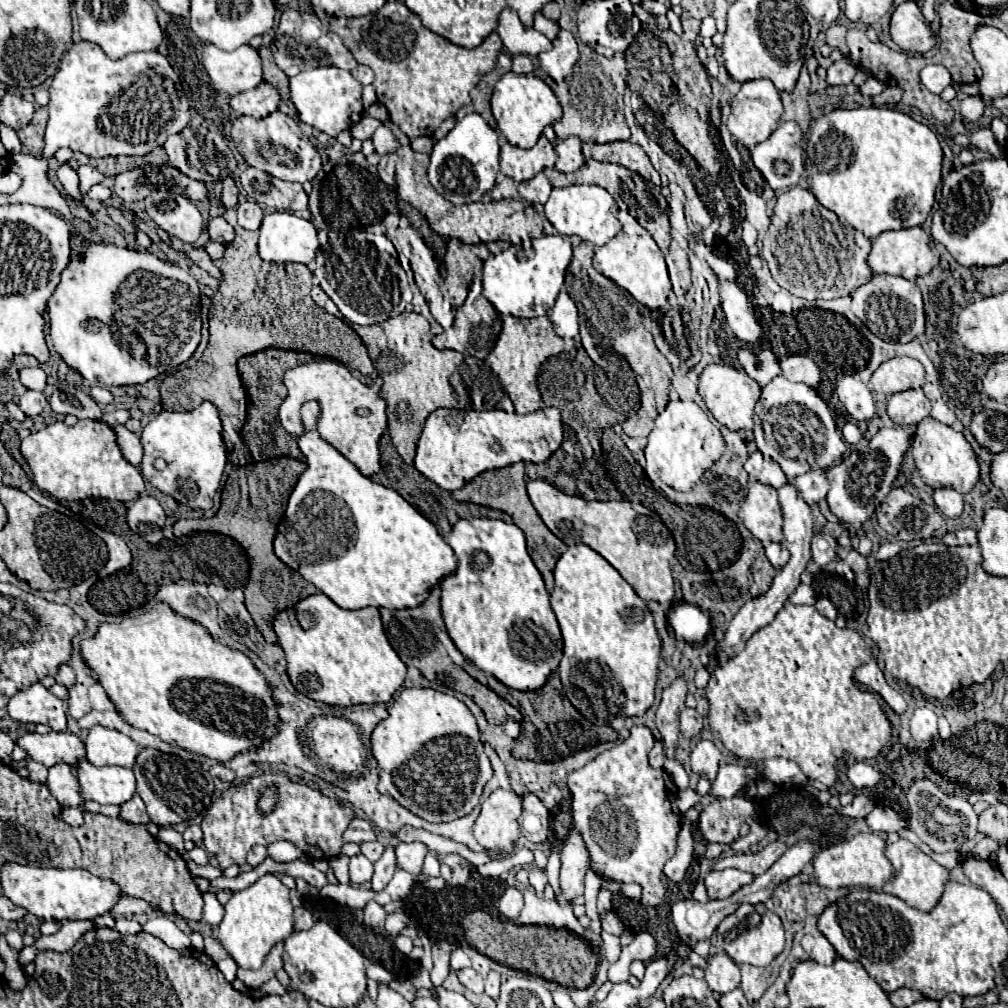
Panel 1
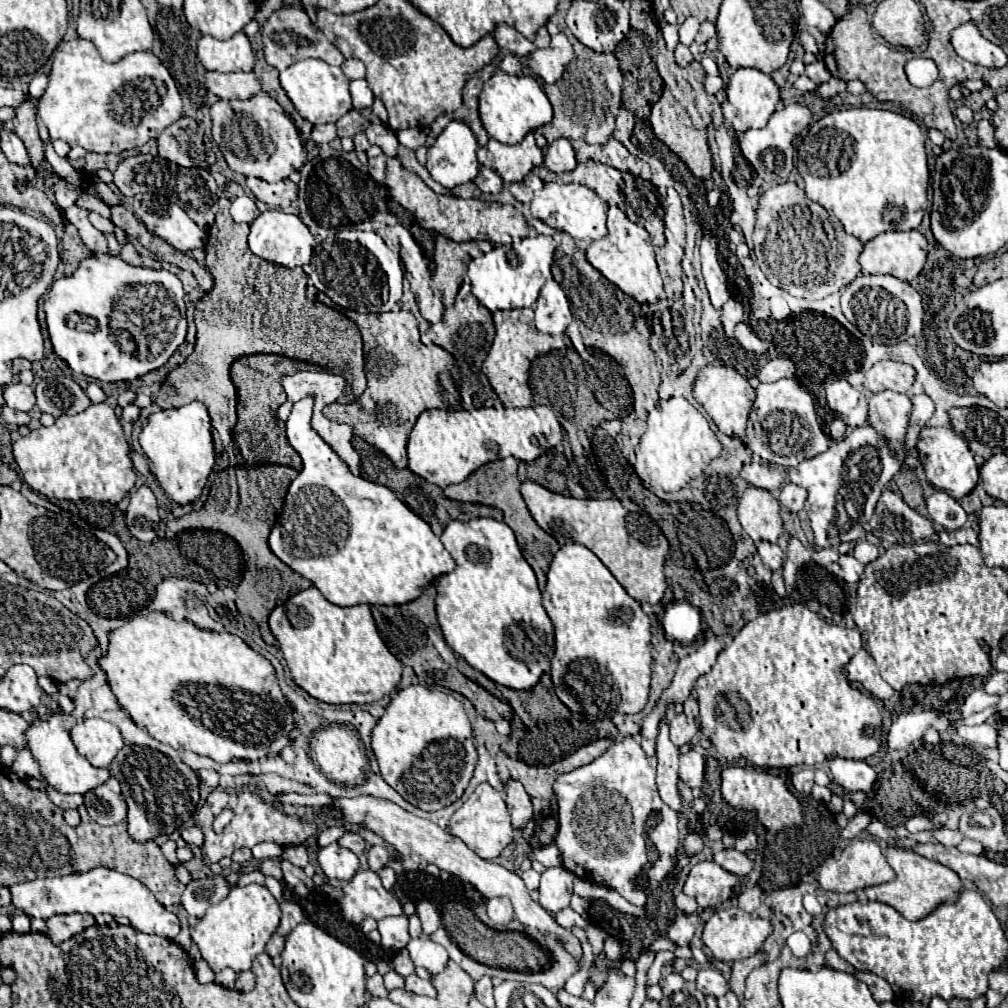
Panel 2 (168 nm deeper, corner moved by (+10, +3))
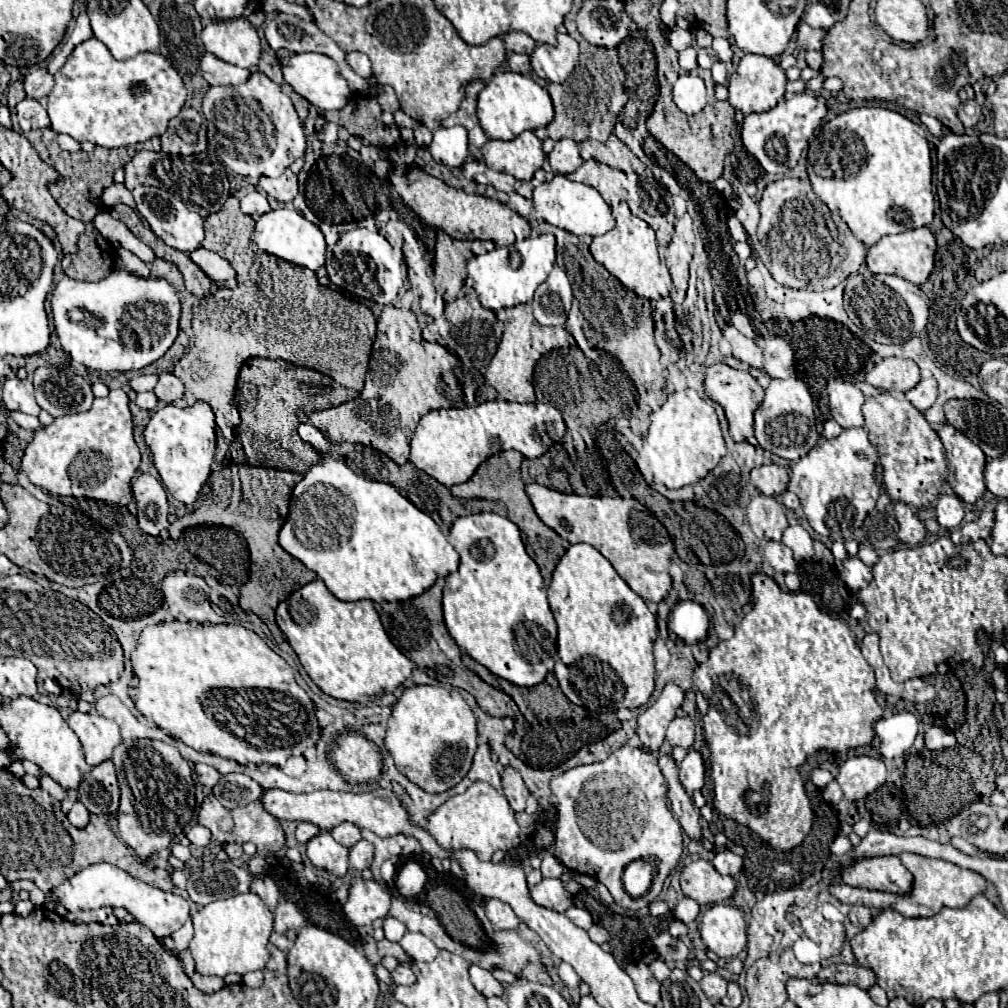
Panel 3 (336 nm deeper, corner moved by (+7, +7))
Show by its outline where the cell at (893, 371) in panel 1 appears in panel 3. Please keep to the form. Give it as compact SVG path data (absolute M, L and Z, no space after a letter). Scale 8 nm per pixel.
M885 358L865 376L865 380L879 390L907 392L919 382L919 366L905 358Z

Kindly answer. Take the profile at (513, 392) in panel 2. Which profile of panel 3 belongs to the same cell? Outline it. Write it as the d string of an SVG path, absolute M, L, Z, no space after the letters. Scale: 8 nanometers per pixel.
M519 304L519 306L507 308L505 312L507 312L507 326L505 326L501 342L497 346L497 352L487 366L485 380L507 402L535 402L533 368L545 352L569 348L568 336L559 336L555 328L547 328L547 326L537 324L531 304Z

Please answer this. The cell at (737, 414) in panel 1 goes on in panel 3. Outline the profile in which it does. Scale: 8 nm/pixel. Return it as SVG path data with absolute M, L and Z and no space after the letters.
M713 364L705 372L703 388L705 388L705 394L725 410L725 418L729 422L729 432L733 440L743 442L751 438L753 436L753 412L763 400L763 388L759 386L759 382L749 372L729 368L727 364Z

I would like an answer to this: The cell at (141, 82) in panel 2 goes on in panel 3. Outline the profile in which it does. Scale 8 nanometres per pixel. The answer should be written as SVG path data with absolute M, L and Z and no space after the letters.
M89 38L75 46L63 68L55 74L55 86L47 96L47 112L51 118L51 128L59 134L69 134L77 142L89 140L97 146L121 148L137 142L147 142L153 136L161 136L167 130L167 122L179 114L185 100L187 90L181 76L159 52L141 52L135 58L119 62L111 56L103 42Z

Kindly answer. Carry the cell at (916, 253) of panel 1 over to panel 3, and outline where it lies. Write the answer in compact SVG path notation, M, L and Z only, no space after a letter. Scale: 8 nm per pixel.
M927 226L909 230L909 232L901 232L901 234L893 234L893 236L883 236L867 252L867 268L873 274L895 274L895 276L901 276L919 286L929 278L929 274L933 270L935 248L937 248L935 236L931 234L931 230Z

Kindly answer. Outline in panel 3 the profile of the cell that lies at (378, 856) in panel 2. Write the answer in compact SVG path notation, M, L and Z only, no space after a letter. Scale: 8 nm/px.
M367 840L357 842L355 846L349 848L349 866L355 870L365 870L373 862L373 844Z

